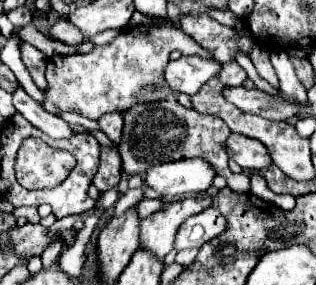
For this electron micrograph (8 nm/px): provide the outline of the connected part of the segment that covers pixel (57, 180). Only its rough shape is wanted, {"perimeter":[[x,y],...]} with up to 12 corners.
{"perimeter":[[28,138],[16,160],[24,188],[61,184],[76,160]]}

